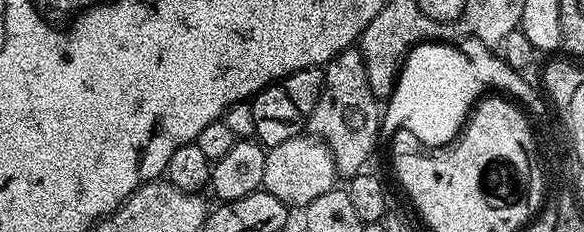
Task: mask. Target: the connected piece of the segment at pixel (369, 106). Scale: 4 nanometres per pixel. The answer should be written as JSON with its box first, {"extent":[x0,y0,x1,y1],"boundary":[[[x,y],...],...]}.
{"extent":[308,47,380,178],"boundary":[[[357,47],[344,49],[335,60],[325,65],[325,70],[324,94],[320,94],[316,110],[310,112],[308,128],[317,139],[329,146],[339,177],[349,178],[369,165],[366,163],[378,144],[380,100],[368,82],[368,70],[364,70],[364,58]]]}

